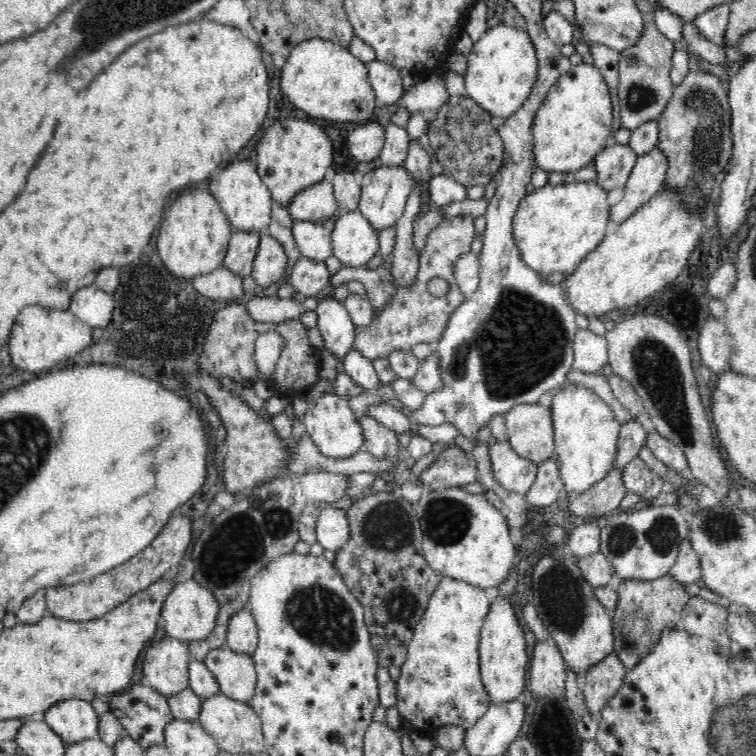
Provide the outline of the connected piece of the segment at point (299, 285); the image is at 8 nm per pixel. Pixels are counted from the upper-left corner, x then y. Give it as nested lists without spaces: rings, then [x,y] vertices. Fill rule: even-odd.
[[[300,257],[290,270],[290,282],[295,290],[308,297],[317,296],[330,282],[330,273],[325,261]]]

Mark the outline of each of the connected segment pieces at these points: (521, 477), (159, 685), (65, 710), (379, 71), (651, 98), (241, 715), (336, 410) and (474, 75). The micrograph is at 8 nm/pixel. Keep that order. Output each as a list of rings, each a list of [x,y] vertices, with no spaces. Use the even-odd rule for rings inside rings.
[[[508,440],[491,441],[489,451],[495,480],[506,490],[525,496],[534,482],[538,464],[518,456]]]
[[[166,636],[154,642],[142,660],[148,685],[163,696],[174,696],[189,687],[190,654],[187,644],[181,640]]]
[[[87,700],[57,702],[45,713],[45,720],[67,744],[99,736],[99,717]]]
[[[378,59],[367,63],[366,68],[376,98],[394,108],[407,85],[399,68]]]
[[[644,22],[640,40],[630,48],[619,52],[619,83],[617,88],[621,128],[633,131],[648,120],[660,116],[670,100],[674,85],[670,80],[671,54],[676,43],[658,32],[655,22]]]
[[[218,694],[201,702],[199,722],[206,733],[216,739],[220,751],[229,753],[257,753],[267,748],[262,721],[248,702],[234,700]]]
[[[330,393],[322,395],[310,403],[303,420],[308,436],[318,446],[322,456],[328,457],[328,459],[350,459],[364,448],[363,430],[356,414],[350,409],[347,401],[339,396]]]
[[[500,22],[487,29],[467,56],[465,97],[474,100],[490,116],[507,119],[526,100],[536,80],[538,61],[526,30]]]

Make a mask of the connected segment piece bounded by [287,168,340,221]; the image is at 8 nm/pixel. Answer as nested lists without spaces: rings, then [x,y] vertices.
[[[328,168],[324,179],[318,184],[298,192],[288,206],[290,217],[300,221],[326,221],[340,211],[333,194],[333,180],[336,172]]]

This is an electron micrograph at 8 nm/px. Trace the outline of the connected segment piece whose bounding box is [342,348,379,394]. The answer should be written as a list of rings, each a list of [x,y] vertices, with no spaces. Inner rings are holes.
[[[355,348],[346,352],[343,360],[344,372],[358,385],[361,390],[370,394],[378,390],[379,376],[373,367],[373,361],[363,358]]]

